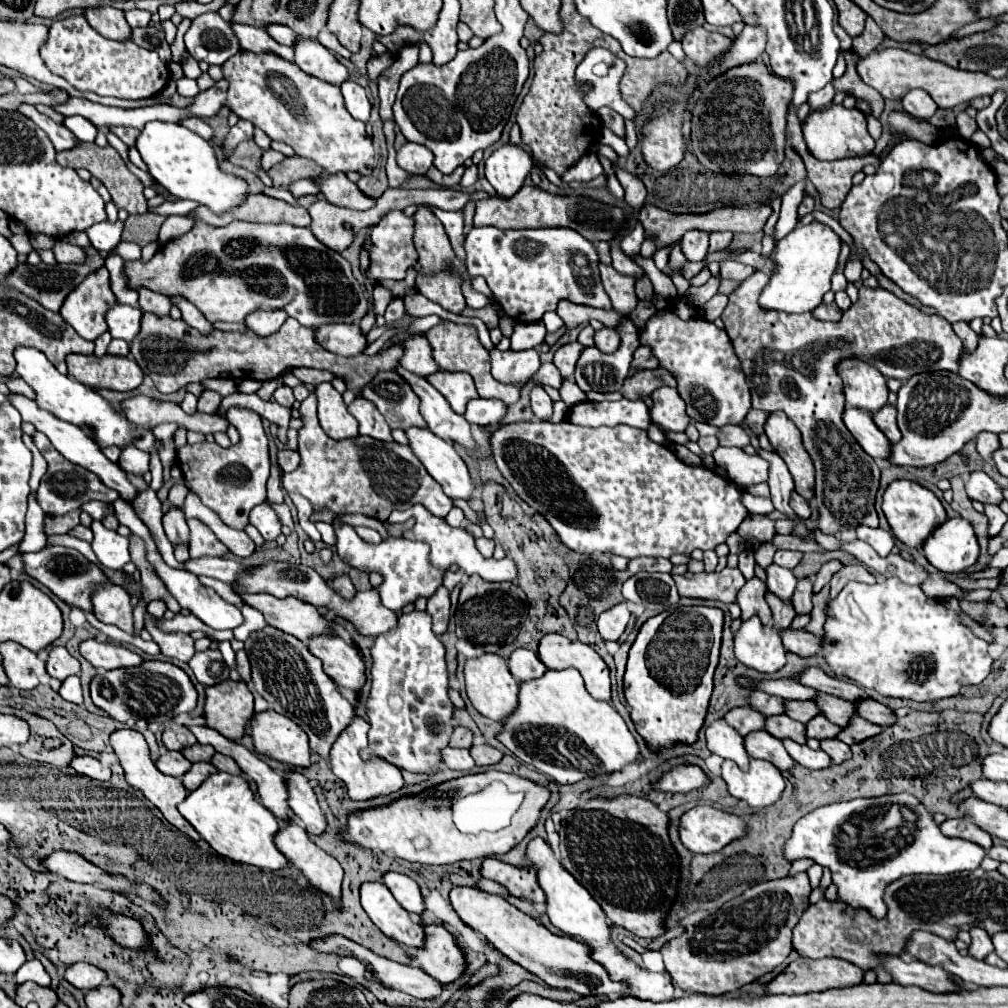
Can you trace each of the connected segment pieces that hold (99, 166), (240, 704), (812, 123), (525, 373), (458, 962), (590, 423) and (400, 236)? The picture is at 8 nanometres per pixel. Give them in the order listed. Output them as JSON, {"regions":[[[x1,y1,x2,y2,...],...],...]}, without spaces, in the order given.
{"regions":[[[79,143,77,147,73,147,73,151,59,151,57,153,57,163,61,167,71,167,71,169,83,167,83,169,87,169,93,177,97,177,107,187,107,191,113,197,113,203,119,209,125,209,131,215,147,211,147,199,143,197,143,183,125,167,123,159,119,157,119,153,113,147,103,149,95,143]],[[227,679,225,683,207,687,207,727,213,727,231,741,239,741,245,735,245,727,249,725,251,717,253,693,243,681]],[[829,105,823,111,811,111,803,121,803,135,809,151,819,161,835,161,845,157,869,155,875,147,875,141,867,131,867,115,857,107,847,109,843,105]],[[493,347,489,349,489,357,491,375,503,383,527,383,541,365,537,349,499,351,497,347]],[[427,925,425,947,419,947,415,955,409,957,419,969,433,975,439,983,455,981,465,969,465,959,455,943,455,937,441,925]],[[629,399,603,401,603,403,593,401,577,403,569,407,567,421,583,427,601,427,601,425,615,427,619,423,625,423,631,427,649,429,651,425,647,405,643,401,629,401]],[[401,211,387,213,371,231,371,243,365,241,365,247,371,253,371,269,369,277,375,281,381,279,403,279,405,271,415,265,417,251,413,247,413,219,405,217]]]}

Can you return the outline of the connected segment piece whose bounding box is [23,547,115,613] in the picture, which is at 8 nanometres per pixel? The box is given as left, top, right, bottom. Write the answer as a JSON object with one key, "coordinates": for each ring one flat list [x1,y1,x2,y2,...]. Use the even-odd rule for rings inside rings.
{"coordinates":[[45,547,43,551,37,551,37,553,25,553,23,561,25,561,25,571,33,579,37,579,47,589,51,589,51,593,57,595,59,599,63,599,67,605,79,607,87,613,93,613,93,605,89,603,89,595,91,595,93,587,101,587,101,583,115,585,95,563,91,563,85,555,81,555,75,549]]}

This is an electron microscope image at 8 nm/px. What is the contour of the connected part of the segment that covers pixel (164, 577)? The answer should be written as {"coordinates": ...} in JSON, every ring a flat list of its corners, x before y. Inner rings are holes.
{"coordinates":[[145,543,145,547,147,547,149,563,153,565,157,577,163,581,163,585,167,587,167,591,179,601,179,605,181,605,183,609,189,609,193,615,197,615,205,625,209,625,209,627,213,627,213,629,235,629,237,625,243,623,241,611,239,611,235,605,225,603,213,589,201,585,199,579,197,579,197,575,193,575,193,573,189,573,189,571,183,571,183,569,173,569,173,567,169,567,169,565,161,559,161,555,159,555,155,543,151,543,151,545]]}

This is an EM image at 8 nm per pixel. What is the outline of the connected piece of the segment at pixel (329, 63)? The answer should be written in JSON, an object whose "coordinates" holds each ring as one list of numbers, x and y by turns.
{"coordinates":[[299,37,295,49,295,63,309,75,317,75,319,79,325,79,333,85,343,83,349,73,345,65,341,65,335,55,325,49,317,39,311,37]]}

